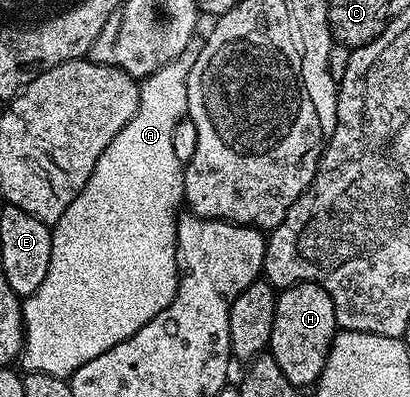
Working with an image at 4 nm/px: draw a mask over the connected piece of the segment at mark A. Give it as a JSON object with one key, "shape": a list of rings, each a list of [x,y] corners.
{"shape":[[[198,40],[191,41],[189,47],[185,47],[185,51],[181,51],[181,55],[177,55],[177,59],[165,63],[165,67],[161,67],[155,73],[142,78],[139,87],[139,106],[133,115],[133,119],[129,119],[129,123],[125,123],[125,127],[121,127],[121,131],[115,136],[113,143],[109,143],[109,147],[105,147],[101,159],[97,159],[97,167],[93,167],[85,187],[76,195],[73,203],[69,203],[69,207],[65,207],[61,219],[54,222],[51,231],[49,271],[45,275],[45,283],[41,283],[41,287],[37,287],[37,291],[33,291],[33,295],[25,298],[21,305],[23,310],[21,362],[23,361],[24,366],[22,368],[24,370],[69,379],[81,367],[85,367],[85,363],[89,363],[89,359],[97,359],[97,355],[105,355],[105,351],[117,347],[117,343],[137,335],[137,331],[141,331],[141,327],[145,327],[145,323],[149,323],[154,317],[161,315],[161,311],[165,311],[165,307],[169,307],[169,303],[173,303],[175,292],[179,286],[177,218],[181,213],[179,204],[182,206],[185,201],[183,196],[185,165],[184,162],[177,159],[177,154],[173,152],[173,127],[178,121],[187,117],[187,80],[193,63],[197,63],[199,46],[200,42]]]}

